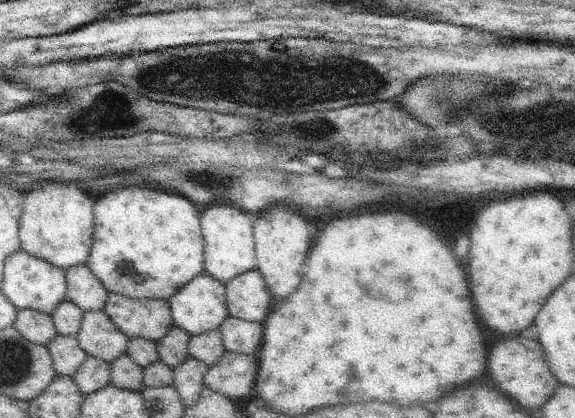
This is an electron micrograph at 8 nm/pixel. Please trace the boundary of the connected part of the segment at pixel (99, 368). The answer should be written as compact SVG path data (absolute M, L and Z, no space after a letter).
M87 356L73 378L83 395L90 395L111 383L111 364L98 357Z

